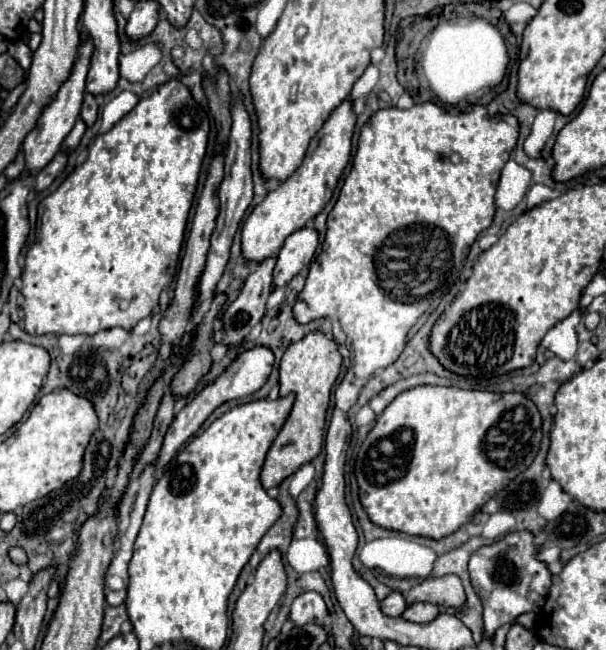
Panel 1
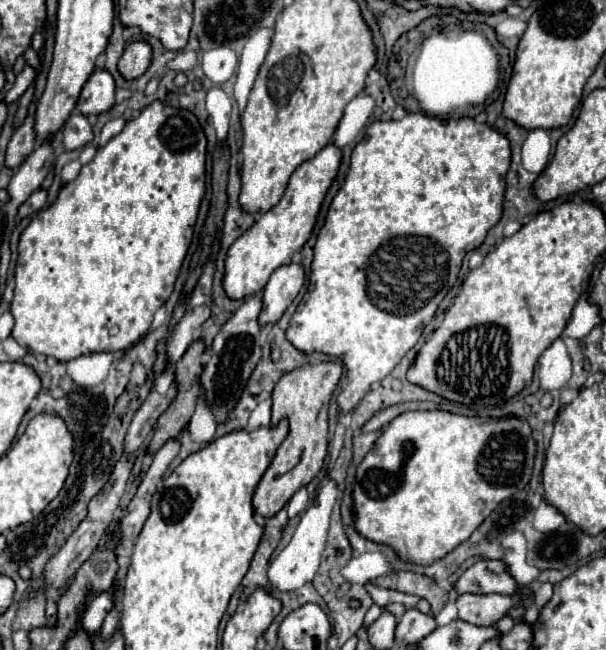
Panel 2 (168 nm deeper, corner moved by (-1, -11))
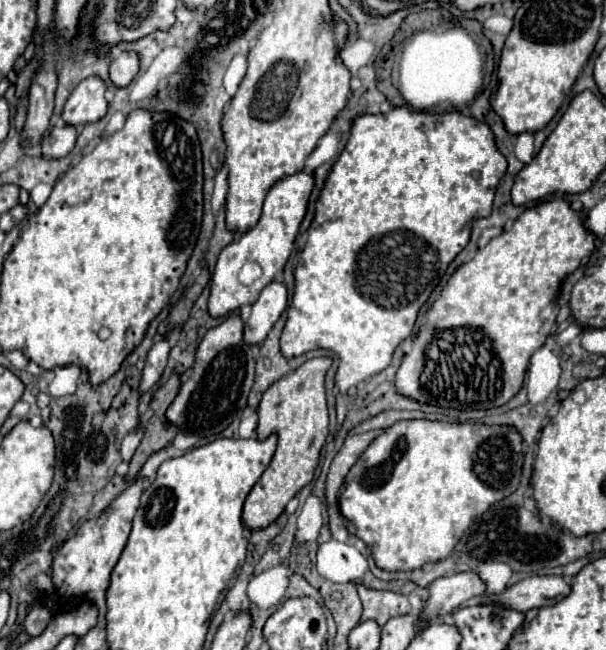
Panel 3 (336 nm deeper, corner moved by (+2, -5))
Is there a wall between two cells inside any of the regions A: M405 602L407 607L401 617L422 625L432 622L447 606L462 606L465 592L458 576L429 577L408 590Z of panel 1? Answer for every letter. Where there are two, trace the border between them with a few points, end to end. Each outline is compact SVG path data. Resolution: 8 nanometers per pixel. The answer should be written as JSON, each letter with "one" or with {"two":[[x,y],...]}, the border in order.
{"A":{"two":[[407,605],[416,601],[432,601],[442,611]]}}

